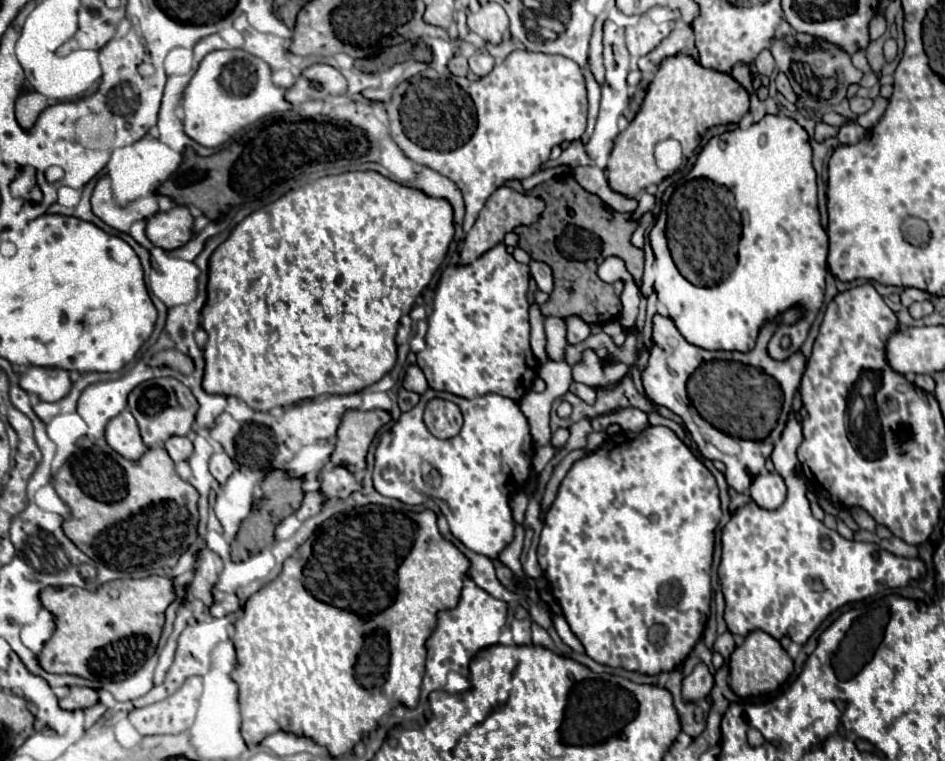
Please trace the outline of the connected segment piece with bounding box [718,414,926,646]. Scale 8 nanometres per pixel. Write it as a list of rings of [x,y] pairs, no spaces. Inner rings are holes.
[[[794,414],[788,418],[788,428],[784,428],[784,436],[776,442],[776,448],[772,450],[772,462],[776,472],[784,478],[788,496],[784,504],[776,510],[762,510],[756,504],[746,504],[738,508],[730,522],[722,528],[722,560],[718,566],[718,576],[722,584],[722,592],[726,598],[726,624],[732,634],[746,636],[752,630],[764,630],[772,638],[780,640],[782,636],[788,636],[796,644],[804,644],[814,630],[824,622],[828,614],[832,614],[836,608],[848,604],[848,602],[858,602],[864,600],[878,590],[884,588],[900,588],[906,586],[912,580],[918,580],[926,574],[926,566],[920,558],[902,558],[896,554],[890,554],[876,544],[868,542],[854,542],[842,538],[836,530],[828,530],[820,520],[812,516],[808,498],[806,498],[806,482],[798,476],[796,466],[796,450],[802,442],[802,428]],[[830,538],[832,550],[824,550],[820,540]],[[814,584],[822,584],[822,592],[814,590]]]

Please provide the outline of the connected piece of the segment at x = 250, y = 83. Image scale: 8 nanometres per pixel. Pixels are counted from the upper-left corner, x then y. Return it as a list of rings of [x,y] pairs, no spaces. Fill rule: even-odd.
[[[244,50],[210,52],[200,62],[196,74],[184,90],[184,132],[200,146],[216,148],[256,120],[274,112],[290,110],[292,106],[284,100],[286,90],[274,86],[270,78],[270,66]]]

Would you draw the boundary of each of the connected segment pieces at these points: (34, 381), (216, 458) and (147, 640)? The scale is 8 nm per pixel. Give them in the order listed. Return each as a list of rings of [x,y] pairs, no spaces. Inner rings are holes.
[[[30,366],[20,376],[20,388],[28,394],[36,394],[44,402],[58,402],[70,392],[70,378],[68,372],[60,368],[36,368]]]
[[[224,452],[212,454],[212,458],[210,458],[210,474],[218,480],[220,486],[228,480],[228,476],[230,476],[232,472],[234,472],[232,458],[228,458]]]
[[[148,576],[142,580],[114,580],[94,592],[86,588],[44,588],[42,606],[52,612],[56,630],[36,656],[38,664],[50,674],[74,674],[86,680],[120,682],[134,674],[156,650],[164,610],[174,600],[170,578]]]

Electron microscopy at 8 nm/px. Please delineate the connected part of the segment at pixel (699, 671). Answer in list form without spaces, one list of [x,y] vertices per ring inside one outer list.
[[[698,662],[690,676],[682,680],[682,698],[686,702],[698,702],[710,694],[714,686],[714,678],[704,662]]]

